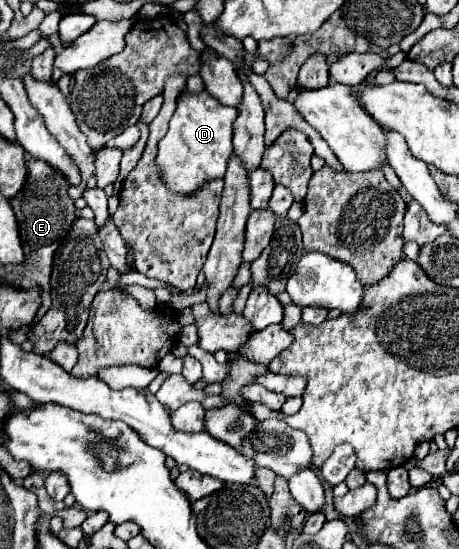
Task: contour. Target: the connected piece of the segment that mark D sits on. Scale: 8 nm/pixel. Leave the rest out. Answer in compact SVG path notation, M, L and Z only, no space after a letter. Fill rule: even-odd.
M206 90L200 94L180 94L170 128L158 144L156 158L162 180L170 190L192 194L206 182L224 176L232 154L232 122L236 116L238 110L234 106L220 104Z

